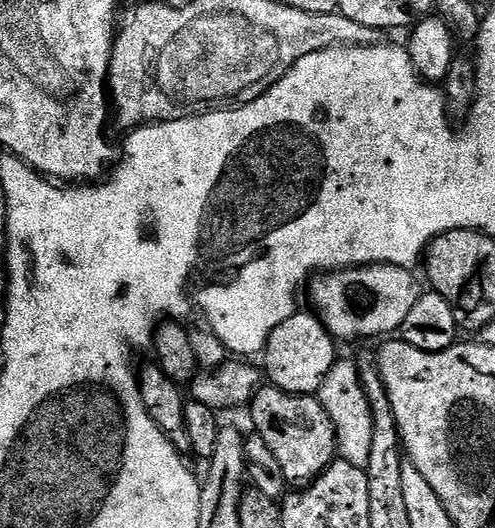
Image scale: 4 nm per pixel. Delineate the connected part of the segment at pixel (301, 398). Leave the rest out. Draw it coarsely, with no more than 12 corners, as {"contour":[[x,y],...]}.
{"contour":[[262,384],[252,432],[286,486],[311,484],[338,456],[316,396]]}

